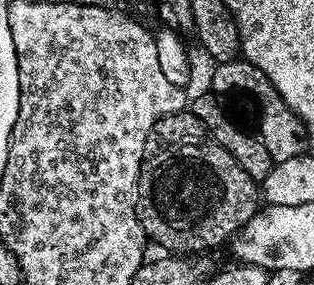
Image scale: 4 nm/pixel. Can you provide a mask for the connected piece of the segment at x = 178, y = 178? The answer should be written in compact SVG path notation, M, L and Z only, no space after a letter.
M177 113L167 115L164 119L159 119L154 126L152 132L148 134L148 140L144 146L144 159L140 163L140 180L138 181L138 197L136 198L136 212L140 215L140 224L144 230L145 236L149 240L152 239L160 247L165 247L168 253L208 253L211 247L220 247L229 242L241 229L245 227L251 219L256 216L258 208L262 203L262 191L258 186L257 180L251 179L242 170L242 165L238 165L238 161L234 161L234 157L230 157L230 153L226 153L226 149L222 149L222 145L218 145L218 141L208 134L208 131L198 121L198 117L194 117L191 113Z

